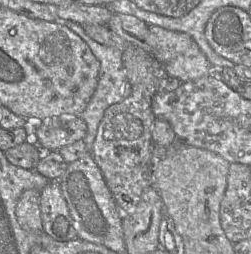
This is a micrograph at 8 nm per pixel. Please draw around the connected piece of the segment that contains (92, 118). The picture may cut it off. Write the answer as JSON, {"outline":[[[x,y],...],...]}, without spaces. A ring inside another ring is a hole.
{"outline":[[[73,21],[63,22],[67,27],[69,27],[74,33],[79,35],[88,44],[93,54],[100,62],[97,87],[85,110],[80,115],[87,124],[87,134],[84,137],[83,141],[86,143],[88,152],[90,152],[97,135],[99,123],[102,120],[106,109],[110,105],[118,103],[125,99],[130,94],[130,85],[123,65],[122,51],[115,47],[106,46],[95,41],[85,32],[83,26],[78,23],[75,23]]]}

